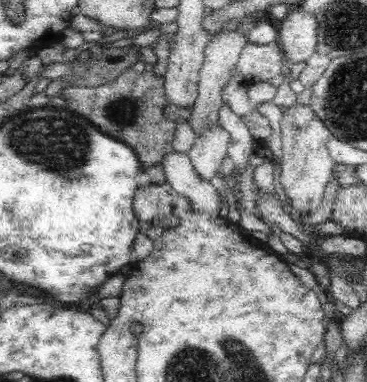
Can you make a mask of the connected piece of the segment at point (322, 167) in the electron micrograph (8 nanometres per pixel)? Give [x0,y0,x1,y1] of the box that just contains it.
[278,104,337,216]

